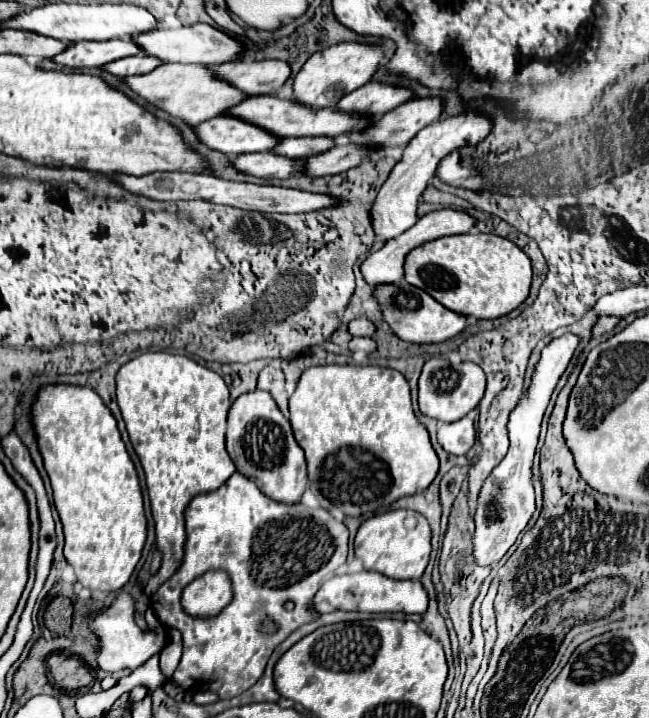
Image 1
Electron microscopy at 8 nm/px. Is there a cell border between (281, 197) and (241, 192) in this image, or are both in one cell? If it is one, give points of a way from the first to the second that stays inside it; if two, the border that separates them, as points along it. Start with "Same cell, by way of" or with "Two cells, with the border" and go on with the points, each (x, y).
Same cell, by way of (261, 193)

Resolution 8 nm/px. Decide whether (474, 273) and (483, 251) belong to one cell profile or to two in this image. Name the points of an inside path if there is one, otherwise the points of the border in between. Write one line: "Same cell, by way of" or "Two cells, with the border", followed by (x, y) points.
Same cell, by way of (466, 259)

